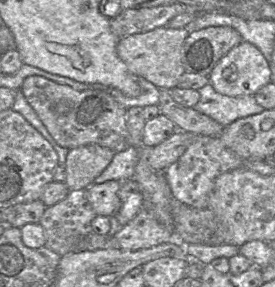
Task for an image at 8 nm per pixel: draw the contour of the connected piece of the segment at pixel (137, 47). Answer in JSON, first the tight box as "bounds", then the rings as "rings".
{"bounds":[117,26,188,89],"rings":[[[167,26],[128,35],[119,40],[117,54],[132,74],[145,78],[158,88],[173,89],[177,87],[181,75],[185,73],[183,44],[188,35],[187,28],[173,29]]]}

